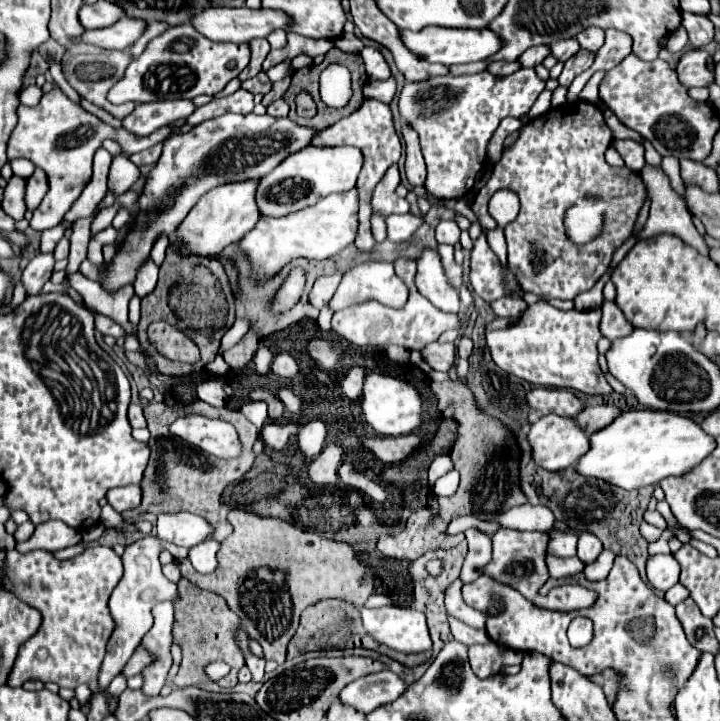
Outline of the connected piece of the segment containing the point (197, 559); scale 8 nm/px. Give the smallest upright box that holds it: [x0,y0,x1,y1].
[189,540,219,572]

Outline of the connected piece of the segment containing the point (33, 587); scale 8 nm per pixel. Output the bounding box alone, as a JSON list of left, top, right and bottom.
[3,544,121,690]

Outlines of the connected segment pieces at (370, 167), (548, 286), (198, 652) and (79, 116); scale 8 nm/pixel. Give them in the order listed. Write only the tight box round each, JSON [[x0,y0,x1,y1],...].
[[311,100,401,252],[471,100,645,300],[173,578,245,688],[7,88,173,232]]

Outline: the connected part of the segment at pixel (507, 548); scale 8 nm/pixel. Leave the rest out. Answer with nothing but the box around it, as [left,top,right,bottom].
[483,528,549,602]

